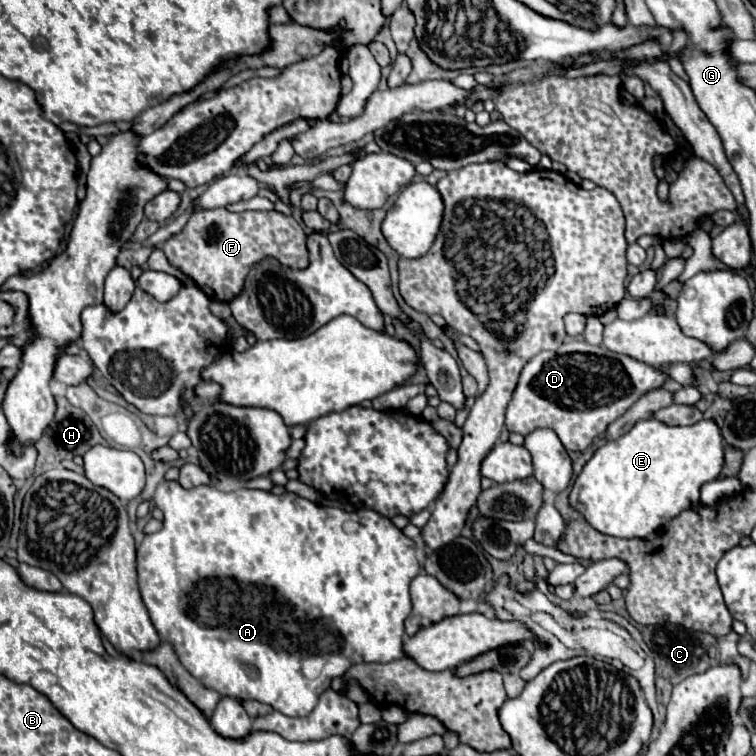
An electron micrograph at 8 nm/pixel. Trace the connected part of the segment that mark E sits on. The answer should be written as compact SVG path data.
M655 418L639 420L627 434L609 440L595 450L591 460L575 478L569 504L601 534L617 538L649 538L671 518L699 504L699 488L719 476L723 466L723 438L713 420L701 420L691 426L667 426Z

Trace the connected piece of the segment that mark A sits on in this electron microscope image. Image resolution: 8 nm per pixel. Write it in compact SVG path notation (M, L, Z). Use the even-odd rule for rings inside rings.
M161 482L153 494L153 502L165 514L165 528L155 534L147 534L137 550L137 572L143 602L161 640L173 644L181 664L205 686L217 690L221 696L233 696L237 700L261 700L263 704L273 706L285 716L307 716L315 708L319 696L329 688L331 680L341 676L353 662L393 662L405 656L401 644L405 634L403 620L411 612L409 584L421 572L421 566L415 554L413 540L409 540L389 518L381 516L375 510L359 510L349 514L339 508L323 508L321 504L315 504L289 492L281 496L275 496L265 490L247 488L223 492L215 486L199 486L185 490L179 486L179 482ZM309 656L327 658L323 672L315 680L309 680L301 670L301 662Z

